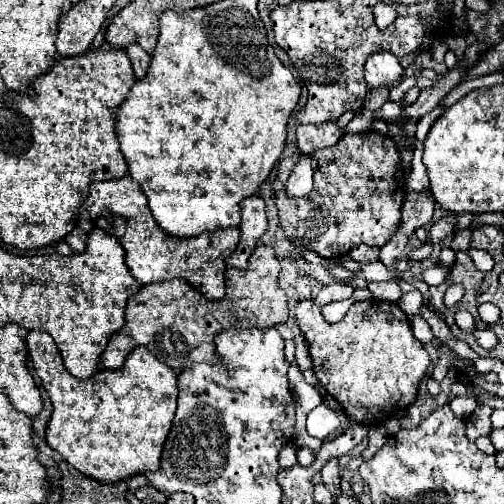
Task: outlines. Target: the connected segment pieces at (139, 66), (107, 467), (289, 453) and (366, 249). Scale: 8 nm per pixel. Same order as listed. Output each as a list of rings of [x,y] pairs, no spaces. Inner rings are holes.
[[[132,43],[132,47],[126,47],[126,53],[132,61],[132,67],[134,67],[134,73],[136,77],[144,77],[146,71],[148,71],[148,65],[150,65],[150,53],[146,53],[142,47],[138,47],[138,43]]]
[[[30,331],[26,335],[26,345],[32,365],[40,375],[54,407],[46,427],[46,441],[54,451],[62,455],[64,461],[68,461],[80,473],[98,479],[100,483],[114,483],[144,471],[158,471],[162,445],[176,413],[176,373],[170,367],[160,363],[146,347],[136,347],[130,351],[130,357],[126,357],[122,369],[100,369],[94,377],[82,381],[66,371],[60,351],[48,333]]]
[[[286,443],[278,455],[278,461],[280,461],[280,467],[286,469],[286,467],[292,467],[296,465],[296,449],[292,443]]]
[[[365,244],[353,248],[348,255],[355,261],[362,261],[362,263],[368,263],[368,261],[374,261],[378,257],[378,253],[374,253],[373,248]]]

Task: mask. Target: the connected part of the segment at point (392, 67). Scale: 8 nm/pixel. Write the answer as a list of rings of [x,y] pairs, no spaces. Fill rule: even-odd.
[[[378,51],[368,57],[364,65],[364,75],[366,75],[368,87],[394,85],[402,81],[404,69],[396,55],[390,55],[390,51]]]

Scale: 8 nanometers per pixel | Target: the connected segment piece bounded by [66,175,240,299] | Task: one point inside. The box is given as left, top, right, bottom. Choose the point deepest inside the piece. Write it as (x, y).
(119, 207)

